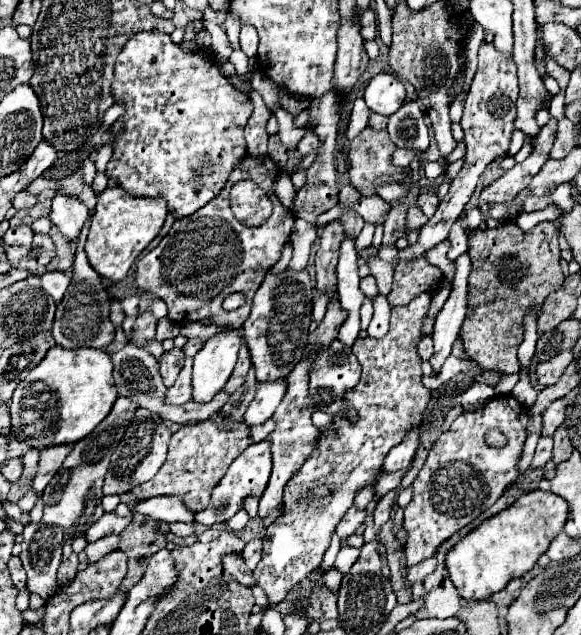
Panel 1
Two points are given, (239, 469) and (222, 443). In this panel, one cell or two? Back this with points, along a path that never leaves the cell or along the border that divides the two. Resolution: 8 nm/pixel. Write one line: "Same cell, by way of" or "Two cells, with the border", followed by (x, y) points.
Two cells, with the border (195, 513), (201, 512), (208, 507), (208, 504), (211, 502), (212, 490), (222, 480), (230, 464), (253, 443)

